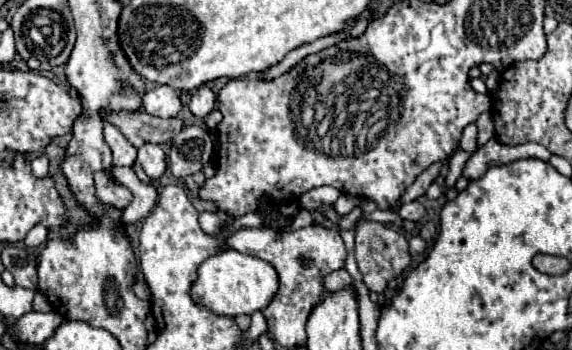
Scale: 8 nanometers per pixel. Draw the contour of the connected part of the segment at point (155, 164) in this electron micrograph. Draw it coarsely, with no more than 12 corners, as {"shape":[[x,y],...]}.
{"shape":[[159,145],[139,147],[137,163],[151,179],[165,173],[165,153]]}

